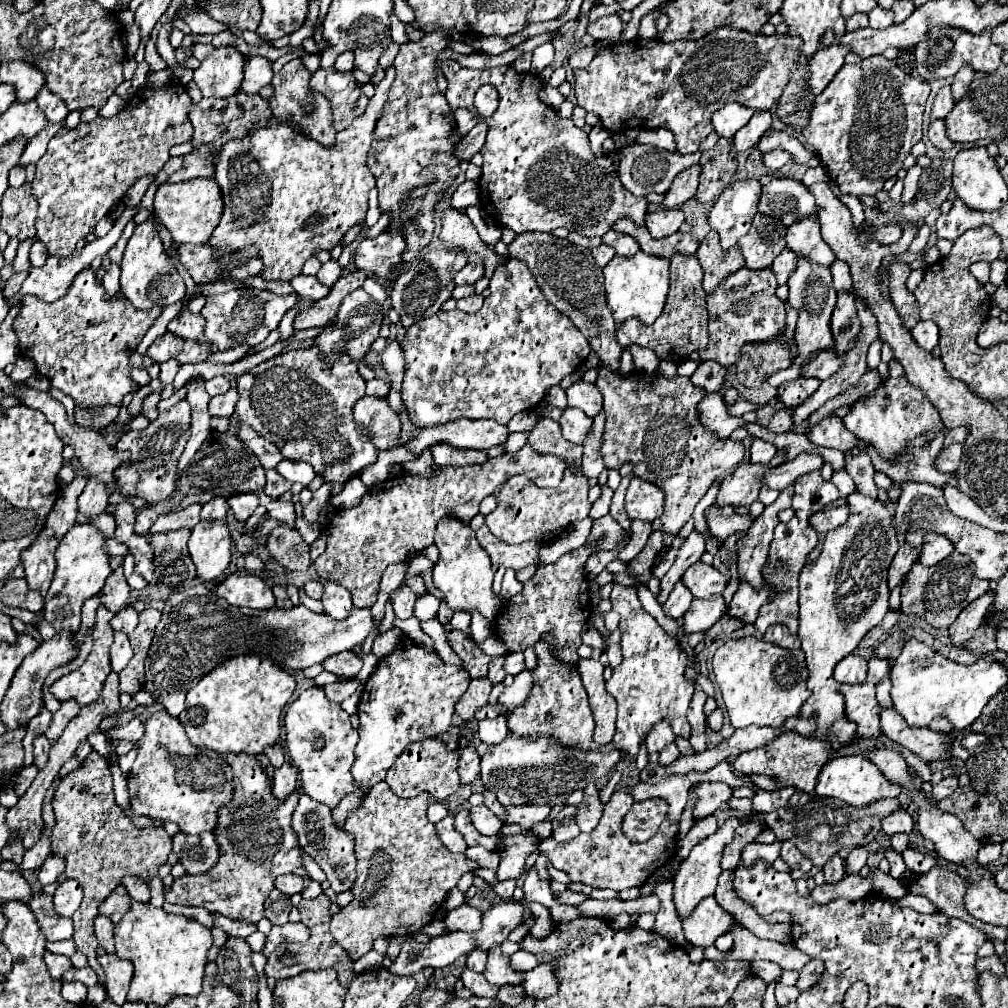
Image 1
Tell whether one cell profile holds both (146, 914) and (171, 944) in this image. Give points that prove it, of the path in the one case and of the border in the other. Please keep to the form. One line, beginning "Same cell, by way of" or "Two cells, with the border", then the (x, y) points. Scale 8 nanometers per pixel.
Same cell, by way of (168, 945)

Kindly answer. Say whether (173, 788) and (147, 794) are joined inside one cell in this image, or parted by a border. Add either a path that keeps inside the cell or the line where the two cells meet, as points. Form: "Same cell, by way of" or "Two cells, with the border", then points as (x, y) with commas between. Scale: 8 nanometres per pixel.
Same cell, by way of (160, 795)

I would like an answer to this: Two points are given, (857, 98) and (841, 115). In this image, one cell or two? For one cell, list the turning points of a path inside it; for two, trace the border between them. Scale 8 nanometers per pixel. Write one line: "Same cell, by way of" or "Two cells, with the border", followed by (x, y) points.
Same cell, by way of (849, 107)

